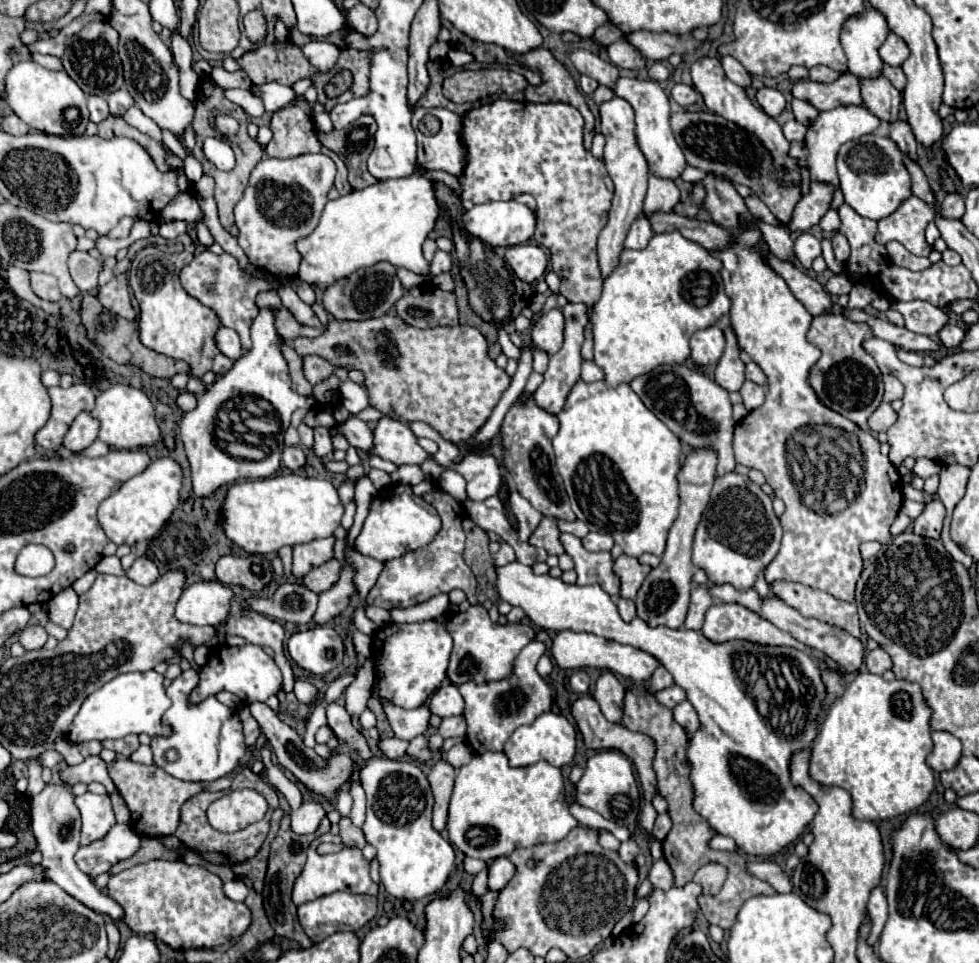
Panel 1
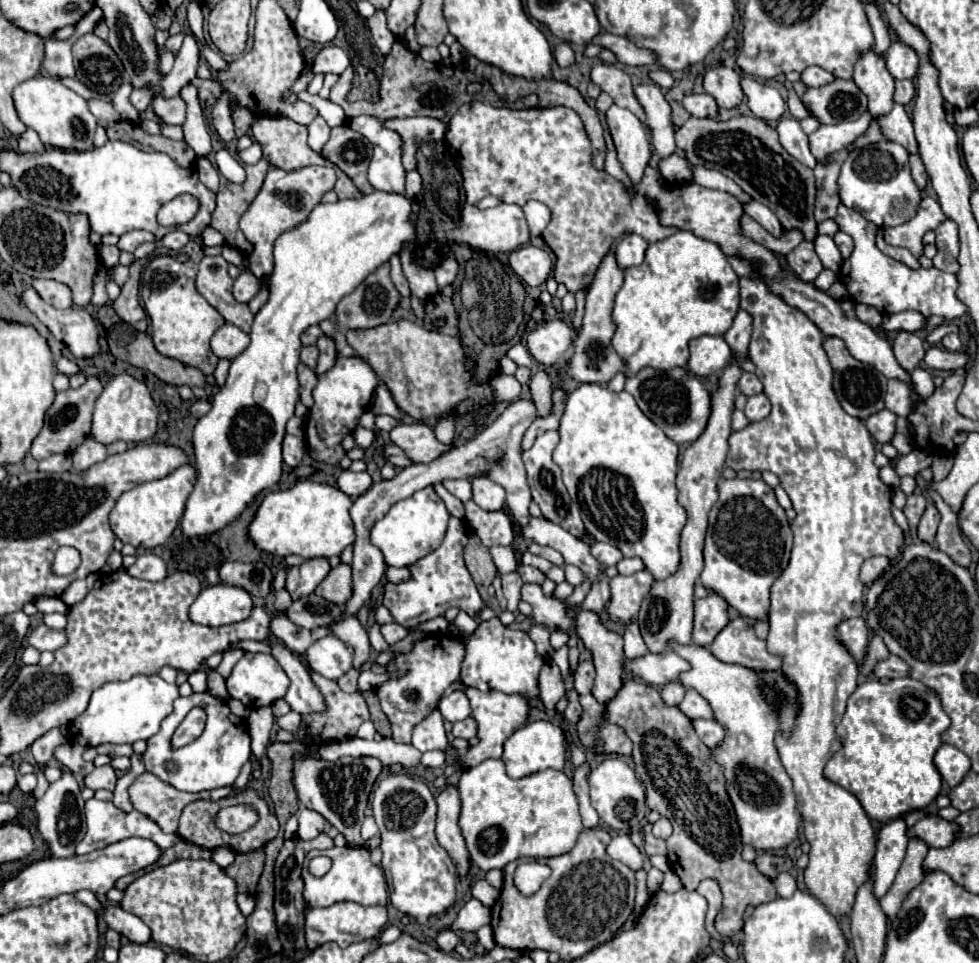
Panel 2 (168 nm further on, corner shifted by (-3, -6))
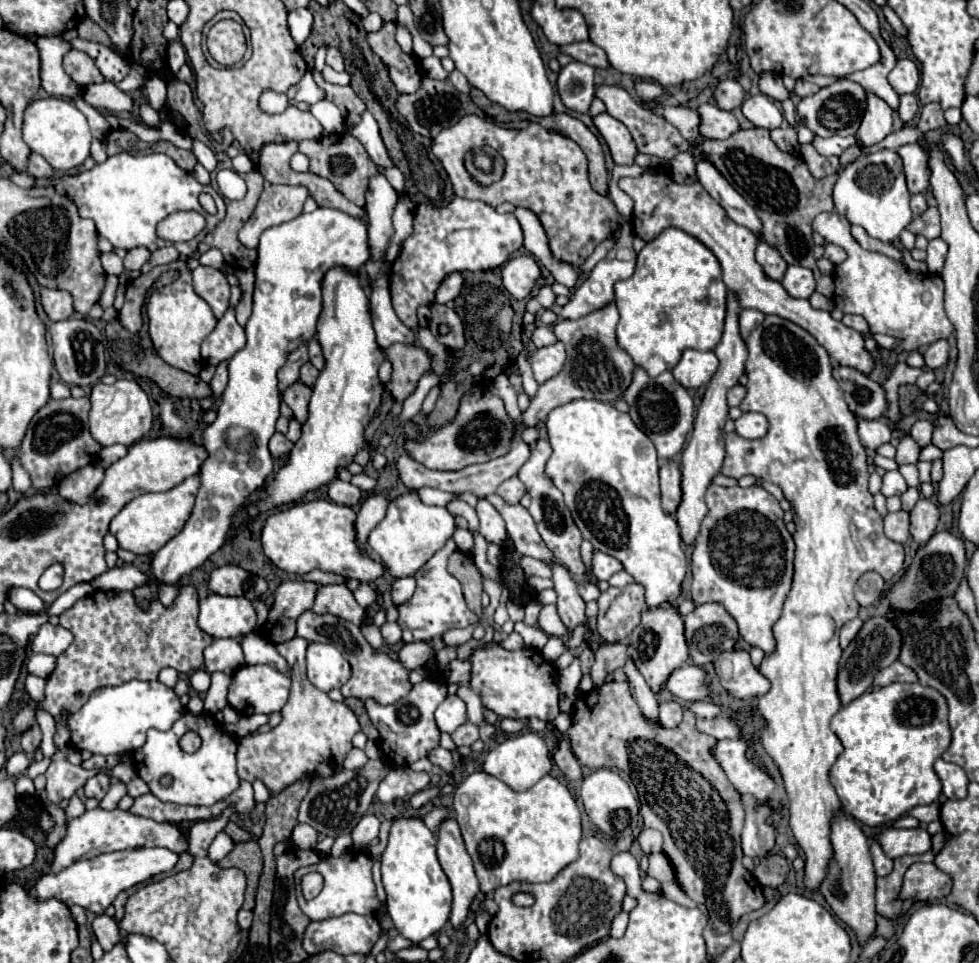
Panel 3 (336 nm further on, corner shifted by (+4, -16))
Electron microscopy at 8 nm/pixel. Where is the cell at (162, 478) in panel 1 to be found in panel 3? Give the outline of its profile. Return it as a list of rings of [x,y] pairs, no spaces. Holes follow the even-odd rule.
[[[189,476],[179,486],[159,492],[159,494],[141,494],[133,498],[113,520],[109,532],[117,538],[119,548],[129,550],[133,554],[155,554],[167,540],[181,532],[185,520],[191,514],[195,494],[199,490],[199,476]]]

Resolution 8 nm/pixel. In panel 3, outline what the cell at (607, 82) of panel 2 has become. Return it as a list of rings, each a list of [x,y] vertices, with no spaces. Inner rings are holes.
[[[603,84],[603,86],[597,86],[595,90],[595,96],[599,100],[603,100],[603,104],[607,106],[607,114],[611,114],[613,118],[617,118],[619,122],[623,122],[631,136],[635,138],[637,142],[637,148],[639,152],[643,154],[651,154],[651,156],[657,156],[665,162],[669,162],[671,158],[675,158],[679,152],[685,152],[689,148],[689,142],[681,136],[681,132],[677,132],[677,128],[673,128],[673,124],[669,124],[665,118],[657,116],[653,110],[645,108],[643,104],[635,102],[629,92],[621,86],[609,86],[609,84]]]

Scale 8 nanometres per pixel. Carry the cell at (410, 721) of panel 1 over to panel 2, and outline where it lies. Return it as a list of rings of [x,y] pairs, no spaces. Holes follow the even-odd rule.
[[[434,710],[428,718],[424,718],[424,722],[414,726],[412,746],[416,746],[420,752],[428,752],[428,750],[446,752],[446,750],[450,750],[450,740],[448,740],[448,734],[444,736],[442,714],[438,710]]]

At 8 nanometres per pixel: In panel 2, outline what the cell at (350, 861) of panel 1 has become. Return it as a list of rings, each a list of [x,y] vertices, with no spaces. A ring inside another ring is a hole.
[[[344,846],[344,848],[330,848],[330,850],[312,850],[306,854],[304,868],[302,868],[302,880],[304,880],[304,900],[308,906],[326,908],[336,902],[358,902],[362,906],[378,906],[388,902],[388,884],[384,878],[384,872],[380,866],[372,864],[370,852],[364,846]],[[314,856],[332,856],[332,868],[326,876],[316,878],[308,872],[308,862]]]

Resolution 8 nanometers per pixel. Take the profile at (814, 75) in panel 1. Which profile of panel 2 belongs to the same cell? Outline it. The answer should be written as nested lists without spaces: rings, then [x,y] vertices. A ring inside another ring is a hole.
[[[810,66],[802,72],[802,78],[800,78],[808,88],[818,88],[818,86],[824,86],[824,84],[830,84],[834,80],[834,76],[818,66]]]

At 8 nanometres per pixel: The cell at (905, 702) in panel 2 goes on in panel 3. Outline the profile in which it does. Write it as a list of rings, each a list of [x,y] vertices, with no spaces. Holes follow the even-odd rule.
[[[889,684],[871,690],[843,706],[831,718],[831,730],[843,744],[843,754],[829,770],[831,786],[847,814],[875,828],[905,816],[921,804],[939,800],[941,782],[933,770],[935,760],[949,748],[947,702],[929,686]]]

